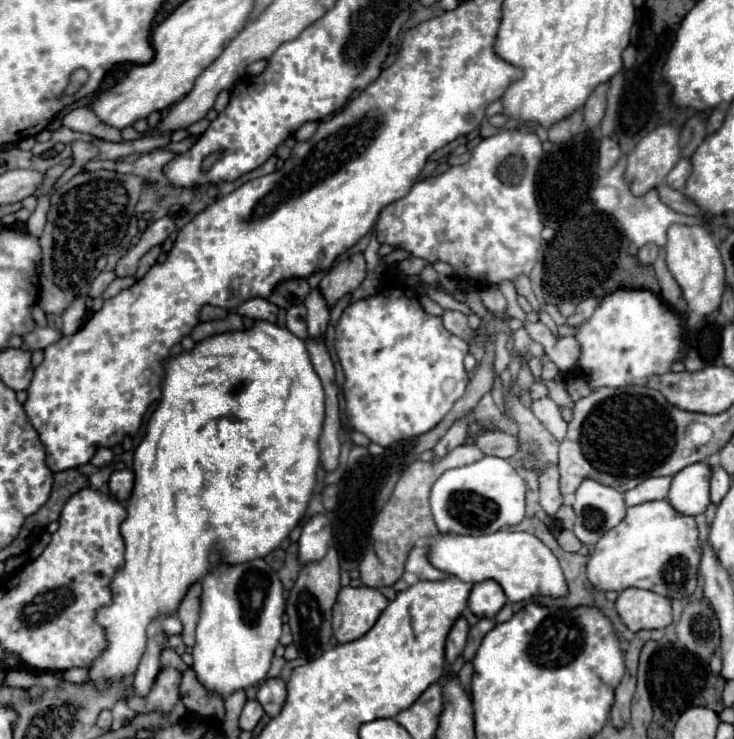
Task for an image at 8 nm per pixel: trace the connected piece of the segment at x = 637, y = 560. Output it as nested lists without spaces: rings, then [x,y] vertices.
[[[653,500],[645,504],[637,504],[627,508],[627,516],[623,518],[617,528],[611,528],[601,540],[595,544],[593,552],[589,554],[587,562],[587,578],[599,592],[623,592],[625,588],[641,588],[651,590],[659,594],[661,588],[669,588],[669,594],[661,594],[669,600],[687,600],[693,596],[697,588],[697,570],[699,570],[699,538],[697,538],[697,526],[693,524],[691,516],[681,516],[679,512],[673,512],[669,508],[667,500]]]

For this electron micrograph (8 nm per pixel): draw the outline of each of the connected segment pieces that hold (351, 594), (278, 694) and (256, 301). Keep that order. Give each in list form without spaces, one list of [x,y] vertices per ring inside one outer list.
[[[369,586],[341,588],[333,606],[333,636],[337,642],[353,642],[373,628],[389,600]]]
[[[267,678],[257,688],[257,702],[263,706],[263,710],[271,718],[281,712],[285,698],[287,698],[287,690],[285,690],[285,682],[281,678]]]
[[[251,298],[247,302],[243,302],[237,312],[241,316],[247,316],[251,320],[269,320],[269,322],[275,322],[275,314],[277,314],[277,308],[275,304],[271,304],[269,300],[265,298]]]

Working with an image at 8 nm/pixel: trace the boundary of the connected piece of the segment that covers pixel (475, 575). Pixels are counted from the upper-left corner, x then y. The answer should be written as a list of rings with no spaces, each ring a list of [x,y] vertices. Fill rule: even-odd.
[[[499,530],[489,536],[439,534],[431,544],[429,560],[435,568],[461,578],[463,582],[473,584],[487,578],[497,580],[511,602],[523,602],[533,596],[563,598],[569,592],[559,560],[537,536],[529,532]]]

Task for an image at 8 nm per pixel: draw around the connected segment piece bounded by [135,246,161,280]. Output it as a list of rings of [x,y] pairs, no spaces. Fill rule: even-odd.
[[[153,246],[141,260],[139,260],[139,268],[137,268],[137,274],[135,274],[135,278],[139,280],[139,278],[143,278],[145,276],[145,272],[157,262],[157,256],[161,254],[161,246]]]

